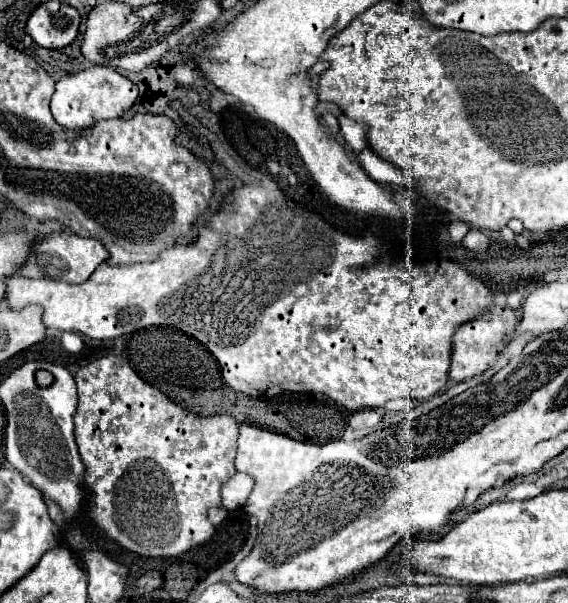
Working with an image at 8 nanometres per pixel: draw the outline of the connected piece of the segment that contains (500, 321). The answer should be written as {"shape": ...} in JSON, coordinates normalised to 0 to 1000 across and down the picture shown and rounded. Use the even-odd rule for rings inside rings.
{"shape":[[[868,501],[868,507],[857,514],[857,517],[847,517],[840,527],[812,537],[805,544],[805,551],[798,554],[794,561],[794,607],[790,607],[790,627],[798,627],[801,633],[815,633],[822,627],[833,627],[840,620],[847,620],[850,614],[861,610],[861,604],[875,594],[875,587],[889,577],[889,551],[900,544],[900,537],[907,534],[896,534],[896,531],[907,531],[910,527],[910,517],[900,514],[893,504],[882,504],[882,501]]]}

